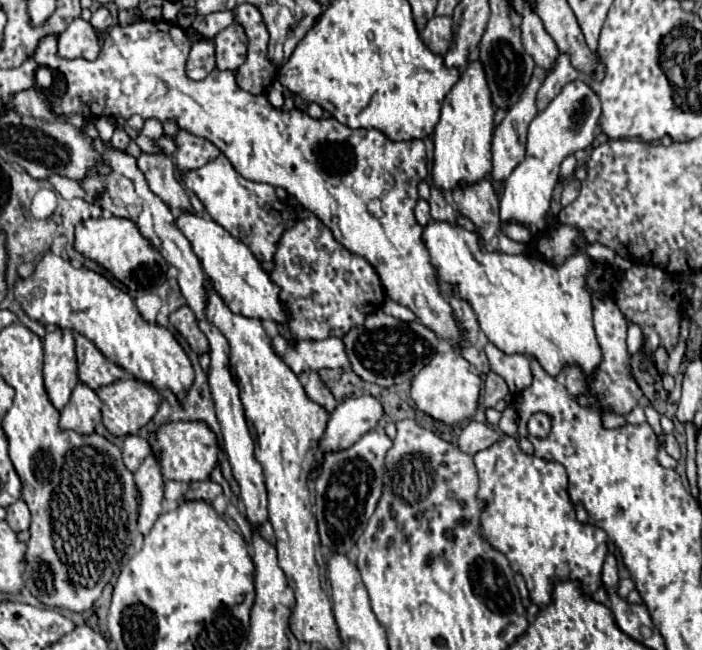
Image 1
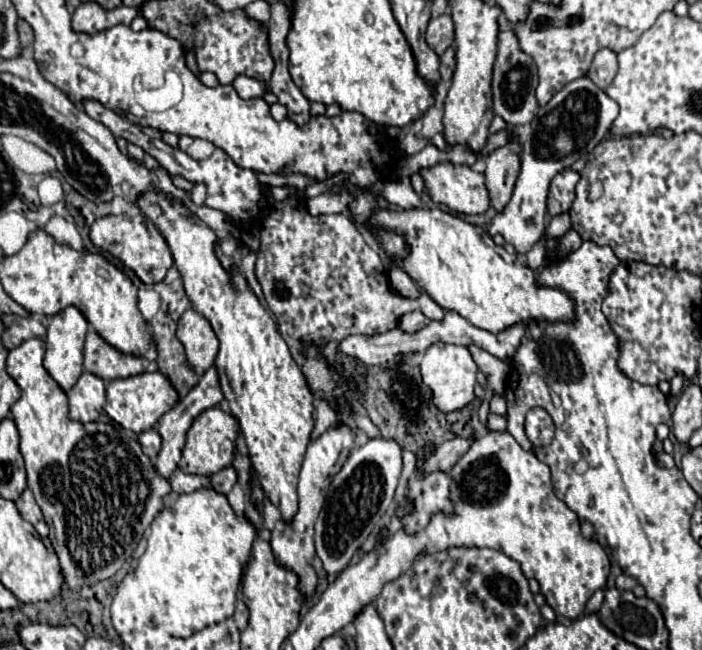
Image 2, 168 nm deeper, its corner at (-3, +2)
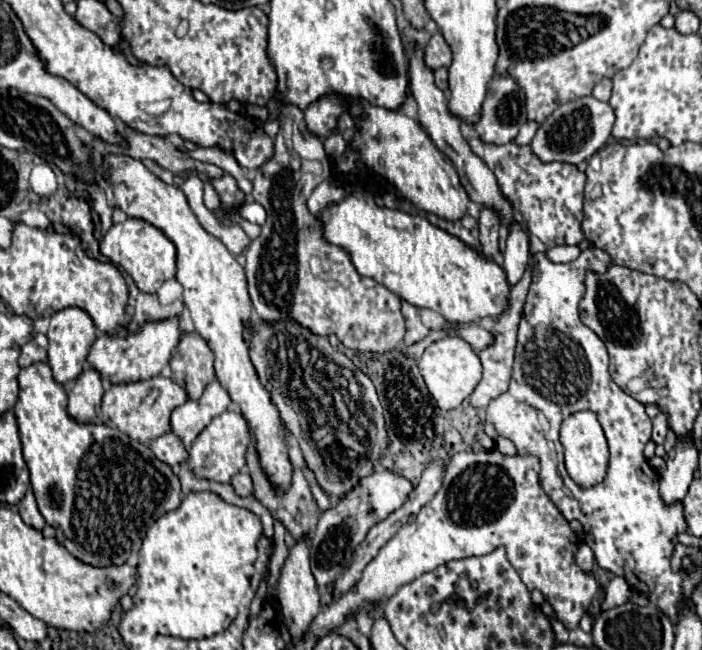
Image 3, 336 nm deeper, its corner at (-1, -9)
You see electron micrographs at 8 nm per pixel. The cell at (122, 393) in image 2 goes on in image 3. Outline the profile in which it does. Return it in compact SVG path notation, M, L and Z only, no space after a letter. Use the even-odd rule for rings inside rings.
M155 376L149 380L139 380L129 384L113 384L103 396L101 410L129 438L147 444L171 430L171 424L169 424L171 412L177 406L185 404L187 400L189 400L187 390L181 388L175 380L167 376Z

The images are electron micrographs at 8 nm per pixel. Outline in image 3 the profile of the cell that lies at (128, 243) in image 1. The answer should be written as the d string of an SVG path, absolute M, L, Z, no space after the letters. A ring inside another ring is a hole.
M137 218L113 224L101 242L101 254L115 266L121 266L137 284L141 292L157 292L161 284L175 276L175 246L173 242L153 224Z

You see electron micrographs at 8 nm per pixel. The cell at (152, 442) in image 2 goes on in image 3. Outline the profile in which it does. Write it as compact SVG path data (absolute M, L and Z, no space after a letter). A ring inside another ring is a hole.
M169 432L169 434L165 434L165 436L157 438L157 440L153 440L151 448L153 448L153 452L155 452L155 456L159 460L165 460L171 466L181 464L181 462L185 462L189 458L189 452L183 446L181 438L177 434L173 434L173 432Z

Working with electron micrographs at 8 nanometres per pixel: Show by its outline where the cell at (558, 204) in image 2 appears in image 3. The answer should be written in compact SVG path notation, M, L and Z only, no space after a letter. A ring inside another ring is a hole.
M515 142L503 146L485 144L483 156L479 158L497 176L503 196L523 216L529 234L537 236L547 248L561 244L579 244L585 238L581 230L585 174L579 172L577 166L565 162L541 162L529 144L519 146Z

